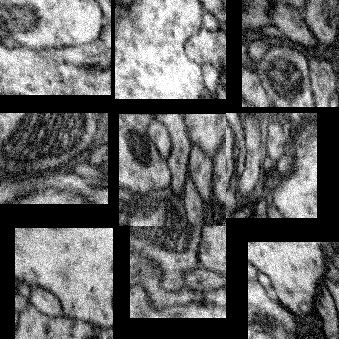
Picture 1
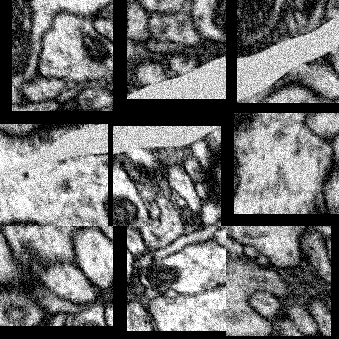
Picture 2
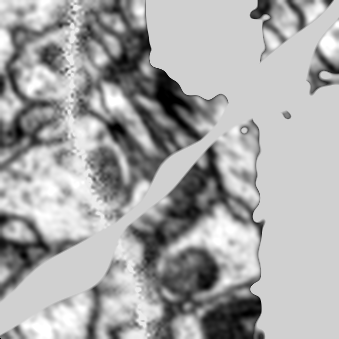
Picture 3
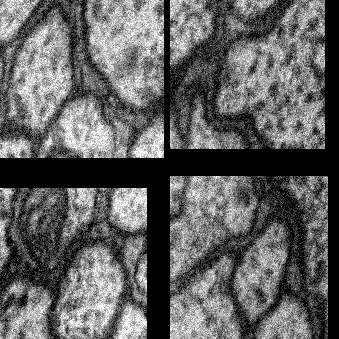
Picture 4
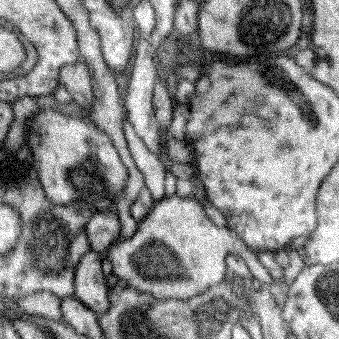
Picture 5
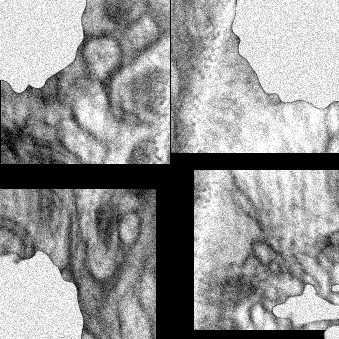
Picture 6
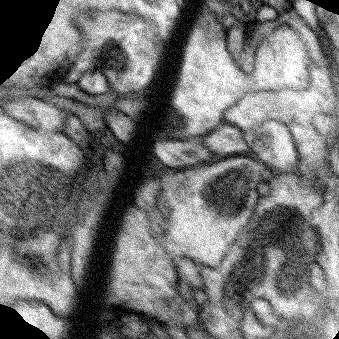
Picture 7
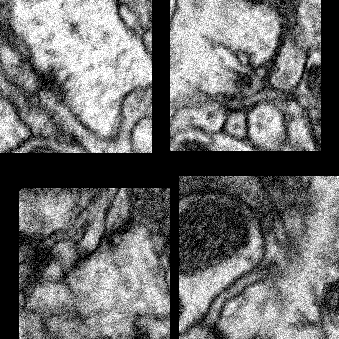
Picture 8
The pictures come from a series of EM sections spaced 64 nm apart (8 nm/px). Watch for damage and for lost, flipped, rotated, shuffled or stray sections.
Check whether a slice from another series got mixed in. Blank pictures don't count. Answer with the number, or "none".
4

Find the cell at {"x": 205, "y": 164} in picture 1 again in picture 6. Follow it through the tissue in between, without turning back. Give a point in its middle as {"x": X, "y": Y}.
{"x": 197, "y": 21}

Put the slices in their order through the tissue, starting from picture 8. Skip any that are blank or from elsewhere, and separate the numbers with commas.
8, 2, 1, 3, 7, 6, 5

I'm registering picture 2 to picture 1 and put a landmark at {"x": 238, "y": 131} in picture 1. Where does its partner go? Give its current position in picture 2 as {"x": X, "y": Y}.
{"x": 136, "y": 175}

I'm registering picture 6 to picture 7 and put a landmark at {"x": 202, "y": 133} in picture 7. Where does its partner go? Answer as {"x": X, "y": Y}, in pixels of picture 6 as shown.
{"x": 107, "y": 33}

